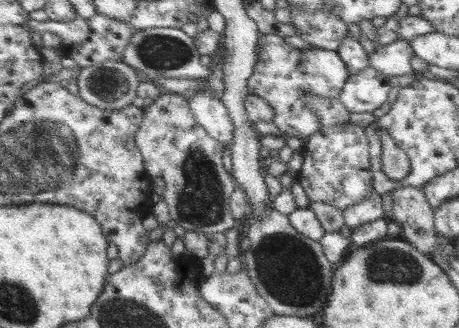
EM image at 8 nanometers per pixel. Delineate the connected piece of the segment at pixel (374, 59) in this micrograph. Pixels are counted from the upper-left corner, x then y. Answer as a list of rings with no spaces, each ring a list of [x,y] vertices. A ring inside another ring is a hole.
[[[399,38],[391,44],[376,47],[369,55],[369,64],[389,78],[411,76],[414,75],[413,66],[411,66],[413,57],[415,57],[415,51],[411,43]]]

